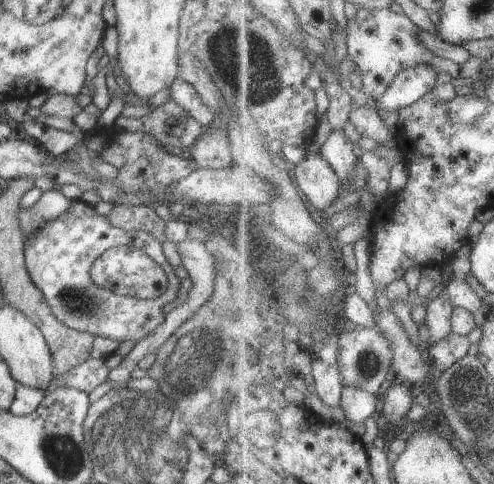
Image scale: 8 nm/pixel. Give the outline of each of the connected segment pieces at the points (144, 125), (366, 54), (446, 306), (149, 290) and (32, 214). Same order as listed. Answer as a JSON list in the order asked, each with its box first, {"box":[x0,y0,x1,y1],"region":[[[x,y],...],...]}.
[{"box":[114,100,203,151],"region":[[[172,100],[140,118],[119,115],[114,124],[126,131],[147,132],[170,151],[191,147],[203,131],[203,125]]]},{"box":[346,7,462,99],"region":[[[360,7],[358,9],[356,17],[348,22],[346,43],[348,57],[359,66],[362,90],[366,94],[377,99],[383,97],[405,68],[422,63],[434,65],[440,72],[446,72],[453,78],[462,76],[462,65],[442,58],[426,48],[419,37],[420,31],[422,31],[420,26],[398,7],[390,9]]]},{"box":[427,290,456,345],"region":[[[446,290],[428,304],[427,326],[430,330],[430,345],[443,338],[448,338],[453,330],[453,314],[456,309],[451,296]]]},{"box":[91,245,169,299],"region":[[[119,245],[106,249],[91,266],[92,280],[101,287],[110,289],[119,295],[128,295],[137,299],[155,299],[162,296],[169,287],[164,269],[145,250],[134,246]]]},{"box":[20,188,74,236],"region":[[[53,188],[42,193],[39,200],[29,208],[20,207],[21,229],[24,236],[31,235],[48,221],[58,218],[74,202]]]}]

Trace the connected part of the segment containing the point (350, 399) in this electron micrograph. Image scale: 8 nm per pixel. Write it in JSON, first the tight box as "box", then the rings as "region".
{"box":[341,385,378,423],"region":[[[348,385],[341,406],[349,420],[364,423],[370,416],[378,416],[378,402],[377,394]]]}

